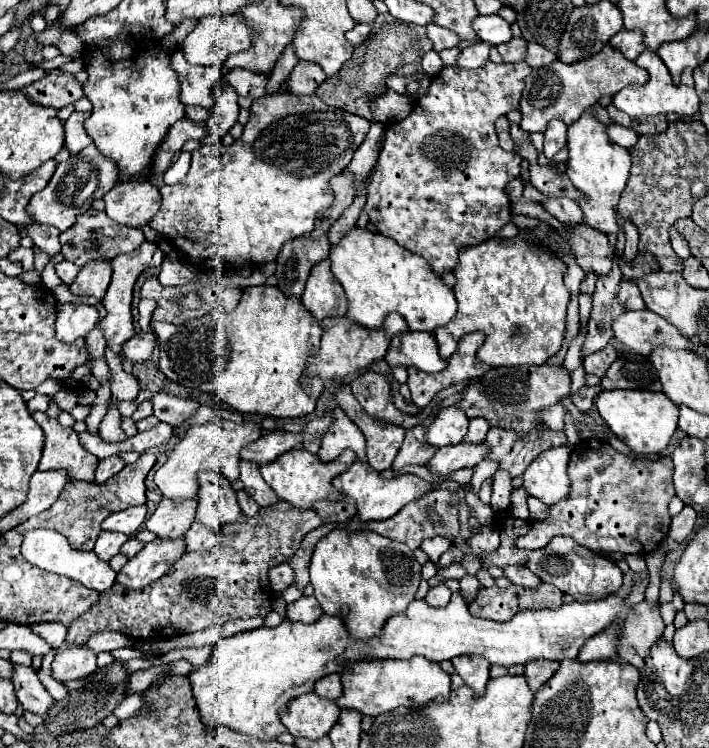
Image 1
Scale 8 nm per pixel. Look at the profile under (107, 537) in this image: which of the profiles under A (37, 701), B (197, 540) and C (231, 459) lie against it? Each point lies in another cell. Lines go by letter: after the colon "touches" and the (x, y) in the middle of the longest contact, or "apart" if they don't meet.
A: apart
B: apart
C: apart

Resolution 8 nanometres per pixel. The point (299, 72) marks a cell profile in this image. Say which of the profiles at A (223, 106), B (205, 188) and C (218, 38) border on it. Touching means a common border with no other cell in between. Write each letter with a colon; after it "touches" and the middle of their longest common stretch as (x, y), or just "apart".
A: apart
B: touches (299, 94)
C: apart

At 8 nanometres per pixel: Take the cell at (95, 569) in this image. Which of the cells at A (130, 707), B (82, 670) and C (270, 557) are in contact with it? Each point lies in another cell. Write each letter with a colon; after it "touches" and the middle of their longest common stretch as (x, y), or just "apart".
A: apart
B: apart
C: touches (108, 588)

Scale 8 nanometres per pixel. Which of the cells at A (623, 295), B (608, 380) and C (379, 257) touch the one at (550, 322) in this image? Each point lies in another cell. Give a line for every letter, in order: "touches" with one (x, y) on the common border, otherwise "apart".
A: apart
B: apart
C: touches (455, 313)

